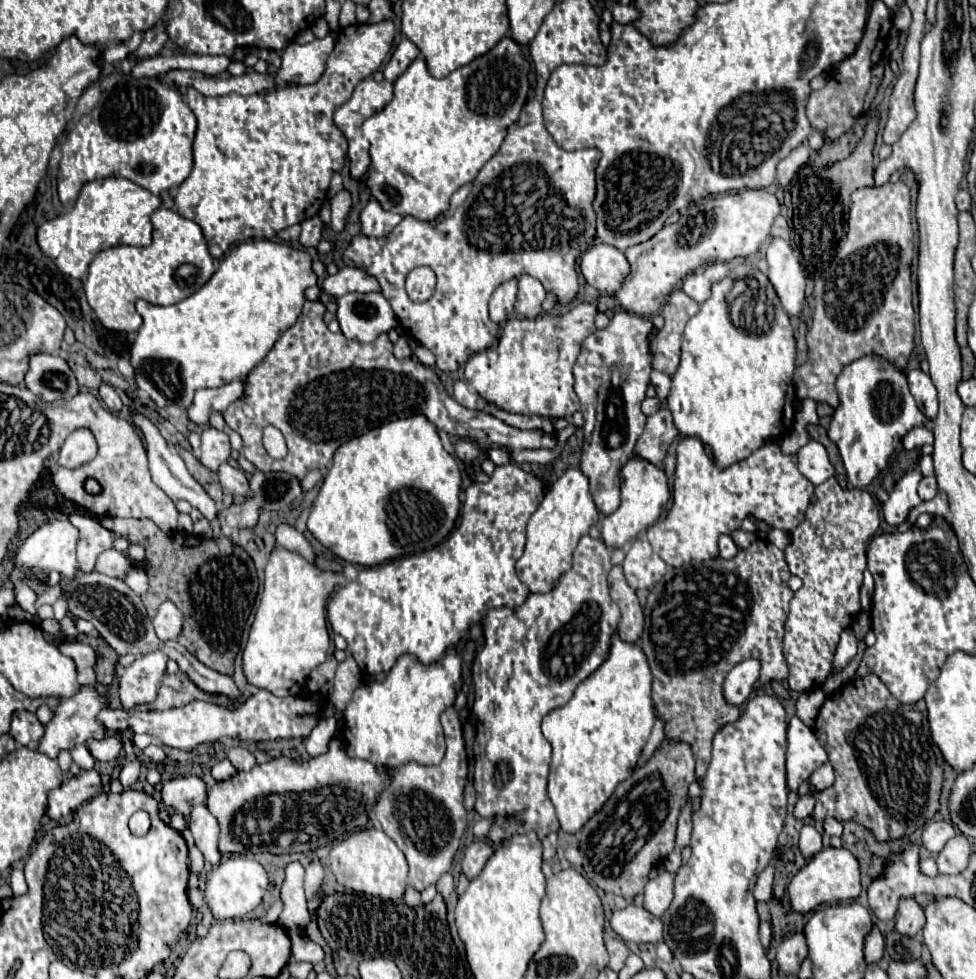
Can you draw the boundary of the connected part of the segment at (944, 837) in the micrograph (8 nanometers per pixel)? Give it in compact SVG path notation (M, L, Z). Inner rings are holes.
M930 822L926 828L924 828L924 834L922 834L922 844L932 852L932 854L938 854L940 848L944 848L944 844L956 836L956 828L952 826L952 822Z

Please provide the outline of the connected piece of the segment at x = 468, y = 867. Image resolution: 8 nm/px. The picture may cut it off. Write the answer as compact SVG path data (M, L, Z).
M474 840L466 848L466 854L464 854L464 860L462 860L462 872L470 880L476 878L492 854L494 854L494 846L490 842L486 842L486 840Z

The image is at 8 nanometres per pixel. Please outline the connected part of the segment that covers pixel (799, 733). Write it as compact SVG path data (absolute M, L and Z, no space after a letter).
M800 718L788 722L788 748L786 748L786 772L788 788L792 792L824 762L828 760L824 748L816 740L812 728L808 728Z

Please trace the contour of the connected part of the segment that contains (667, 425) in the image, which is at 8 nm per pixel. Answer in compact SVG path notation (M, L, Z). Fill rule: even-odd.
M662 406L656 414L648 416L644 434L638 438L634 454L652 464L660 464L676 436L678 428L672 422L672 414L666 406Z

